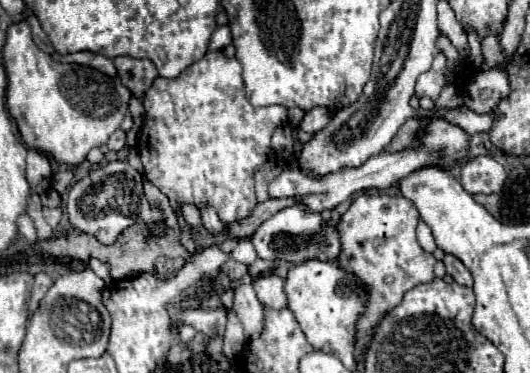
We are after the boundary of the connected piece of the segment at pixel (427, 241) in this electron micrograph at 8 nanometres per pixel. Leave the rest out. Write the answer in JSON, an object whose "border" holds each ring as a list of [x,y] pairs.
{"border":[[[422,219],[418,221],[416,236],[420,247],[422,247],[424,251],[430,251],[430,253],[436,251],[436,241],[434,241],[434,237],[432,237],[432,233],[430,233],[430,227],[428,227]]]}

